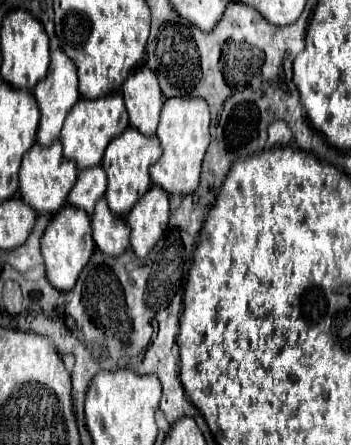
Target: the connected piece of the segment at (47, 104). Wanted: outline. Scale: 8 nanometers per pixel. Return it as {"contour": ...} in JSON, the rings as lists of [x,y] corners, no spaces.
{"contour":[[[61,50],[51,52],[51,64],[49,64],[47,76],[35,86],[33,96],[35,96],[39,110],[41,110],[41,120],[39,120],[39,128],[37,128],[37,142],[43,146],[49,146],[49,144],[53,144],[53,140],[59,138],[59,132],[63,128],[63,122],[65,122],[69,110],[79,100],[77,68],[75,68],[73,60],[69,60],[69,56],[65,56],[65,52],[61,52]]]}

